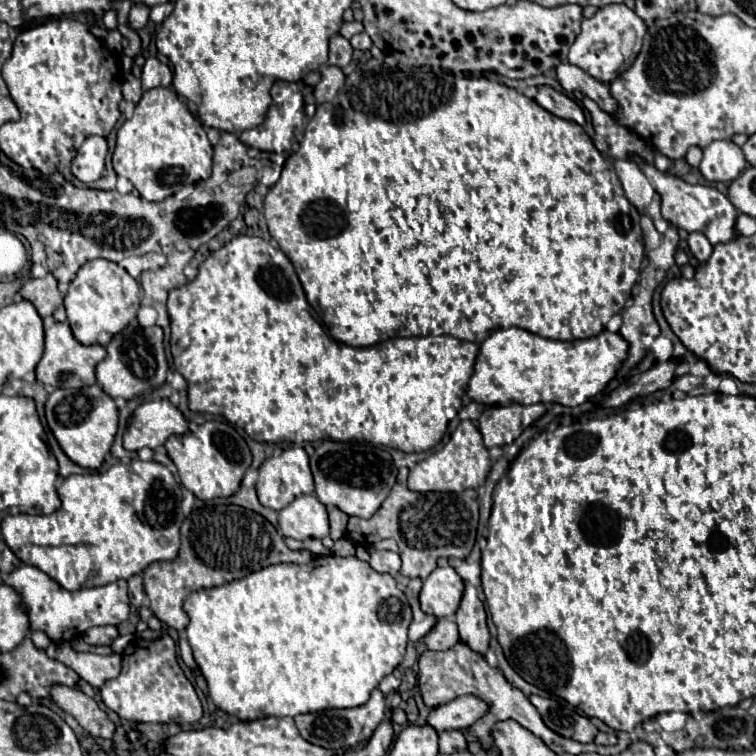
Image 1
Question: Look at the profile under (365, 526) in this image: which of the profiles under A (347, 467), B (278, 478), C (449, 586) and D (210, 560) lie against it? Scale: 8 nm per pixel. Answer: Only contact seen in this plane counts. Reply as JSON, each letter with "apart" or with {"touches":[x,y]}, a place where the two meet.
{"A":{"touches":[377,508]},"B":"apart","C":{"touches":[429,573]},"D":"apart"}

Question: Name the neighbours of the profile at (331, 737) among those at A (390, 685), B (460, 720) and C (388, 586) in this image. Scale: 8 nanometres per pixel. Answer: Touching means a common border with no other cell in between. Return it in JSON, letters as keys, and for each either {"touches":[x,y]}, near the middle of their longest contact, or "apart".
{"A":{"touches":[382,692]},"B":"apart","C":{"touches":[338,708]}}

